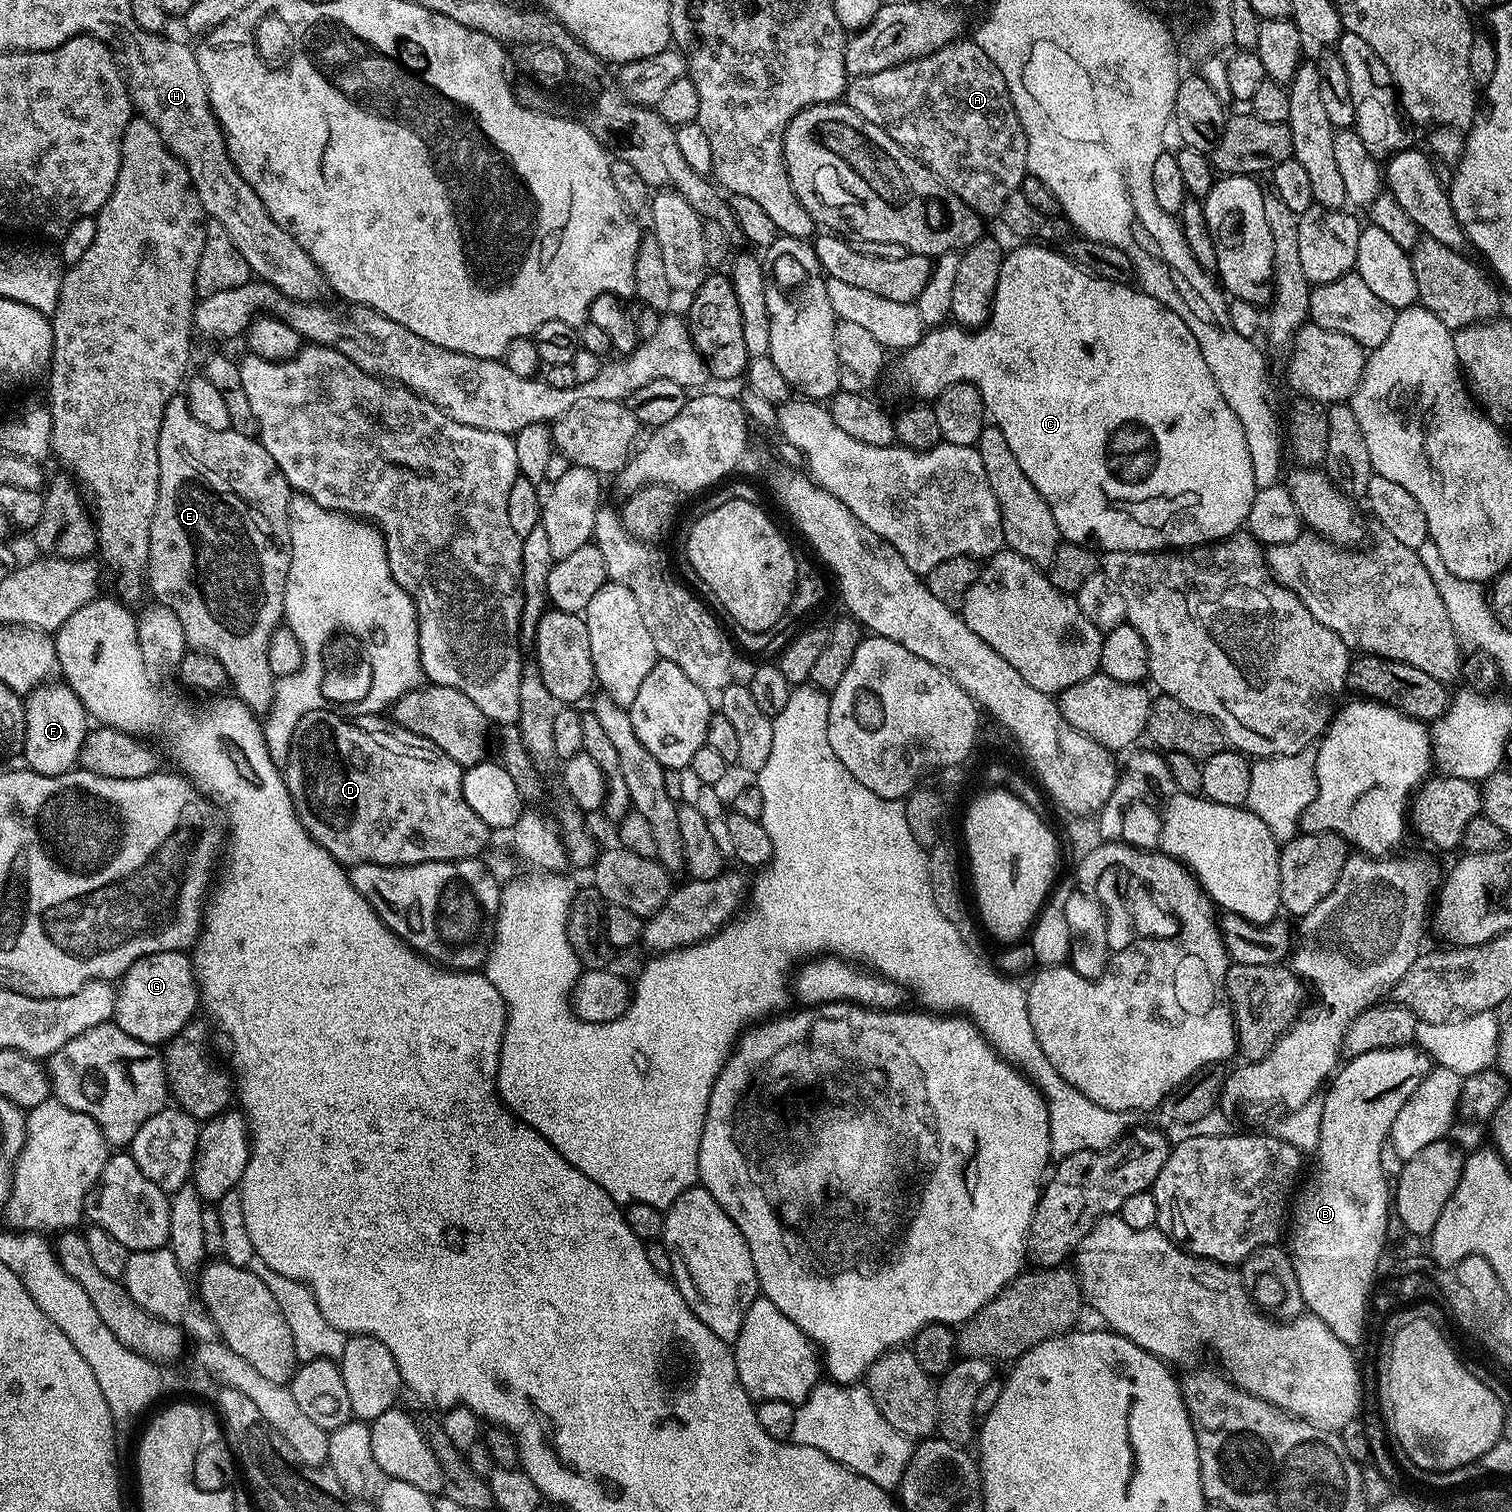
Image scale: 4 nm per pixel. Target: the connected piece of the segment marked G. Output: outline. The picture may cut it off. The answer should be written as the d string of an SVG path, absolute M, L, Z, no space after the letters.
M187 951L155 952L138 958L138 962L134 962L134 966L130 966L119 981L114 1023L126 1034L130 1034L130 1038L160 1046L174 1039L186 1027L188 1021L197 1015L196 1004L198 1008L198 976L194 971L193 957Z

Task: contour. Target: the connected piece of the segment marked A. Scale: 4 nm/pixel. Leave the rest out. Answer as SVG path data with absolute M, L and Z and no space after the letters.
M954 39L925 56L917 57L916 60L905 60L904 63L896 64L893 68L878 70L878 74L862 74L851 77L846 85L846 102L855 112L862 114L862 118L866 118L866 122L874 122L874 126L886 130L886 134L890 134L890 138L894 138L894 142L898 142L898 146L902 146L917 162L929 168L961 202L974 209L980 217L999 217L1004 211L1004 204L1010 198L1010 194L1019 192L1020 184L1024 181L1028 170L1028 163L1026 162L1026 146L1028 143L1026 142L1026 134L1020 125L1018 114L1014 110L1012 95L1006 86L1006 78L1002 74L1002 70L998 70L998 66L994 66L994 62L990 62L990 58L986 58L986 50L982 50L982 46L978 46L975 39L964 39Z

